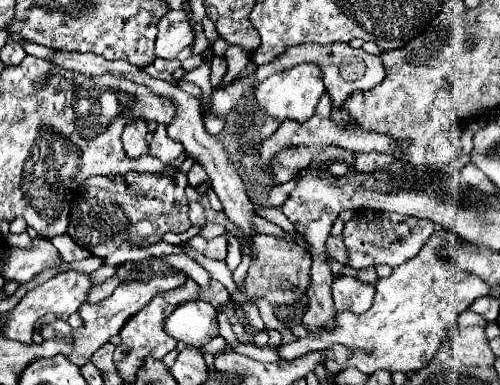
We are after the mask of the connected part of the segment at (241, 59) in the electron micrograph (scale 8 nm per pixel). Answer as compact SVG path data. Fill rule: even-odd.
M230 45L225 52L224 58L227 62L228 70L222 82L231 82L250 62L251 56L244 53L243 49L237 45Z

